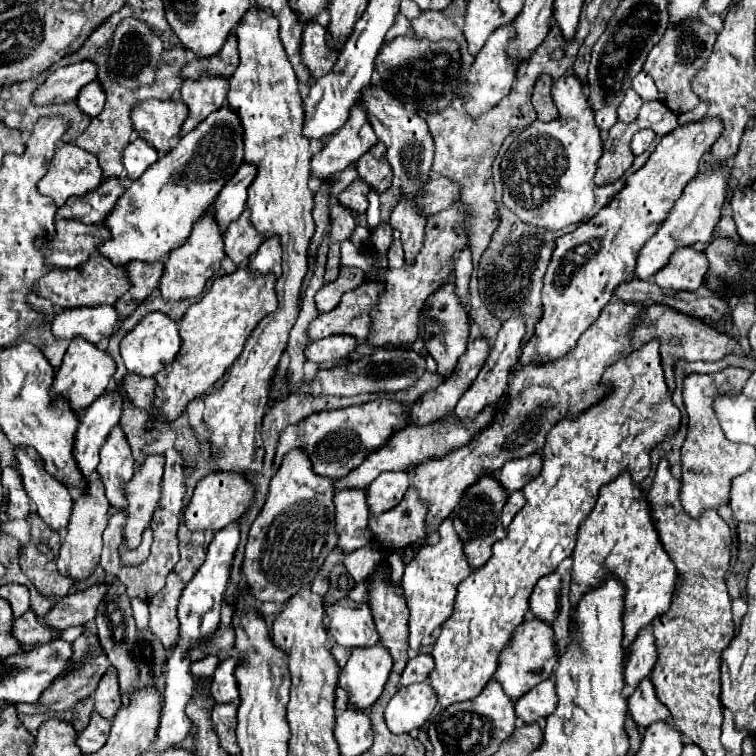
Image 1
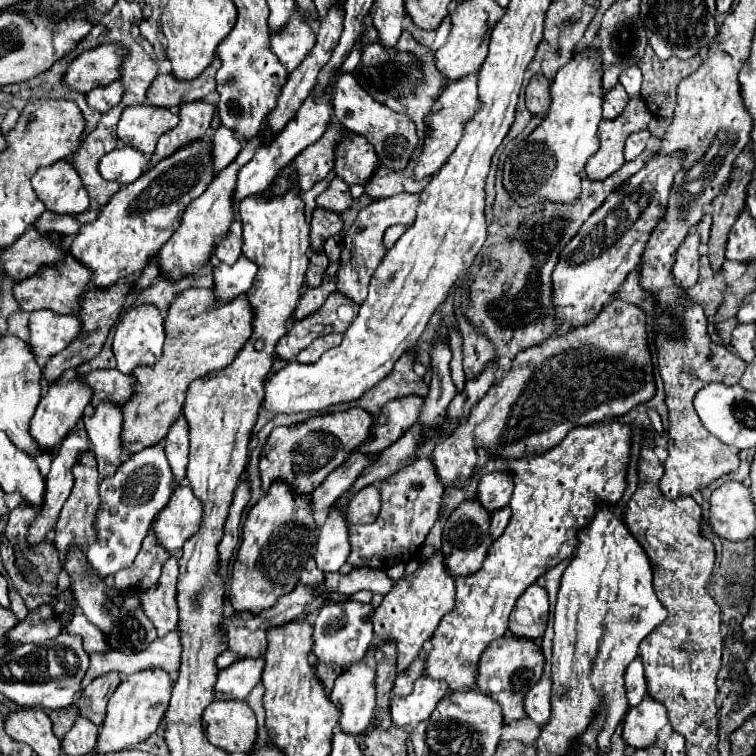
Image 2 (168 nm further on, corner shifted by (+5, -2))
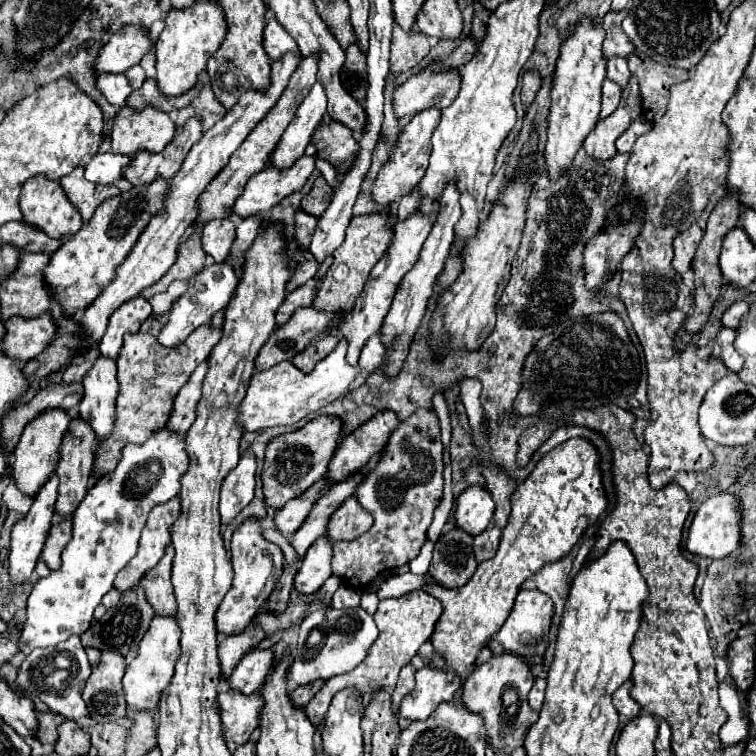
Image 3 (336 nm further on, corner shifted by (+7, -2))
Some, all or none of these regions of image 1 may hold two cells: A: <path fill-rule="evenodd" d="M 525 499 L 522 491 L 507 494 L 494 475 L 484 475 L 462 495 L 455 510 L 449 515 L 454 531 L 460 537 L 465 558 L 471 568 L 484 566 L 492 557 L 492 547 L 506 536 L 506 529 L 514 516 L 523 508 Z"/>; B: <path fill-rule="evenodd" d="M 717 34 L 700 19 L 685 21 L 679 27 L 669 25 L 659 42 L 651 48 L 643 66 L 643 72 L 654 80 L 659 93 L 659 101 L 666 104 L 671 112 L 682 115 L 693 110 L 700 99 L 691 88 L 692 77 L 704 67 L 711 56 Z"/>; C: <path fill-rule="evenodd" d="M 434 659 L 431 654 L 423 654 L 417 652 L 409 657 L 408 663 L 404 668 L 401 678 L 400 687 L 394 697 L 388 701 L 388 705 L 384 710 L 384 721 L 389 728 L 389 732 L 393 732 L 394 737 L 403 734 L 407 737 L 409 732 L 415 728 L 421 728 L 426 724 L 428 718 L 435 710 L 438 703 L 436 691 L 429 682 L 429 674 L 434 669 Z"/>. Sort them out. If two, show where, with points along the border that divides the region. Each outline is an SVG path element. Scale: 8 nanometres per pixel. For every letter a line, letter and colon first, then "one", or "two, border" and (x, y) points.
A: two, border (508, 494), (500, 514), (500, 521), (505, 529)
B: one
C: two, border (428, 679), (414, 683), (400, 686)

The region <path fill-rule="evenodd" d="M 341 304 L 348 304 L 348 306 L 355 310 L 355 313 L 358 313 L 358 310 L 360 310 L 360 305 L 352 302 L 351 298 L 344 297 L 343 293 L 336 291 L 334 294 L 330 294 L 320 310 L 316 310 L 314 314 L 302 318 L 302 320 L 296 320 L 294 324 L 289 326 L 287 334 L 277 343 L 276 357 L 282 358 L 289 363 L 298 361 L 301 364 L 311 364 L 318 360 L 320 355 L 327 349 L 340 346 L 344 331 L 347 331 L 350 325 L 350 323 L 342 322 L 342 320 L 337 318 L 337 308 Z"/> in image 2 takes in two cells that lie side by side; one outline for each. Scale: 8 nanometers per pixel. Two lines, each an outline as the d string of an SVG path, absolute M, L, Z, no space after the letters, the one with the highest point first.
M336 291L334 294L330 294L320 310L316 310L314 314L302 318L302 320L296 320L289 326L287 334L277 343L276 357L289 363L294 362L297 354L307 348L313 340L331 333L344 335L344 331L348 330L350 323L342 322L337 318L337 308L341 304L348 304L355 310L355 313L360 310L360 305L352 302L351 298L344 297L343 293Z
M338 333L327 334L321 336L316 340L313 340L307 348L301 350L297 354L296 361L301 364L311 364L320 358L320 355L327 349L333 348L334 346L340 346L340 342L343 340L343 335Z

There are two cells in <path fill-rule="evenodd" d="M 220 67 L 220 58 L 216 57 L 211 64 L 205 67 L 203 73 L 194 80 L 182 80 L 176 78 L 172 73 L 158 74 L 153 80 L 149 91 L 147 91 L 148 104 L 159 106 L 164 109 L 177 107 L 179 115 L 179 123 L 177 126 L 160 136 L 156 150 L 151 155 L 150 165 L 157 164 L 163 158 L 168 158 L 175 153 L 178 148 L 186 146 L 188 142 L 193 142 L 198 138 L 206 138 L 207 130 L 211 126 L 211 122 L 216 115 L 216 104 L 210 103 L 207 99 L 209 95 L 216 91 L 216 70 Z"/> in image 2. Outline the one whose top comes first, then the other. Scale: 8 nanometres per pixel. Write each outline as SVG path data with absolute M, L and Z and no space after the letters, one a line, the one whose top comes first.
M216 57L194 80L178 79L172 73L158 74L147 91L148 104L170 109L209 98L216 91L216 70L219 67L220 58Z
M208 99L187 102L177 107L179 123L177 126L160 136L156 150L151 155L150 165L157 164L163 158L168 158L178 148L186 146L198 138L206 138L207 130L216 115L216 104Z

